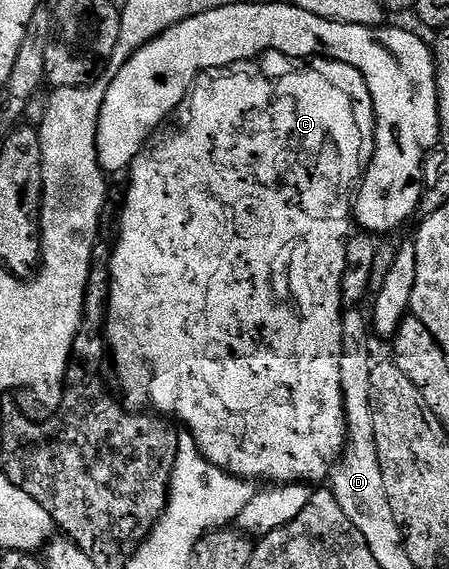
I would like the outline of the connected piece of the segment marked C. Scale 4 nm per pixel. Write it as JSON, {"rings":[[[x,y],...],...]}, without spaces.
{"rings":[[[270,50],[259,60],[234,62],[222,68],[203,70],[196,77],[195,84],[188,89],[188,94],[181,100],[179,108],[176,109],[175,122],[176,126],[169,125],[132,163],[128,175],[128,194],[124,197],[124,209],[120,211],[120,234],[112,248],[112,280],[108,288],[106,342],[110,347],[111,361],[112,358],[116,361],[116,378],[120,381],[121,390],[119,393],[129,407],[151,408],[153,411],[175,420],[185,431],[192,433],[203,458],[210,460],[210,464],[222,468],[226,473],[234,475],[235,478],[255,480],[260,484],[323,483],[331,474],[333,466],[341,459],[348,440],[347,416],[344,411],[342,388],[342,324],[346,311],[342,296],[342,272],[346,272],[346,248],[349,238],[354,233],[354,191],[359,187],[364,177],[364,171],[367,170],[372,159],[372,154],[376,151],[376,109],[372,103],[370,88],[362,76],[362,72],[358,72],[358,68],[345,62],[334,62],[331,58],[323,56],[313,56],[307,60],[301,60],[291,58],[288,54],[277,50]]]}

